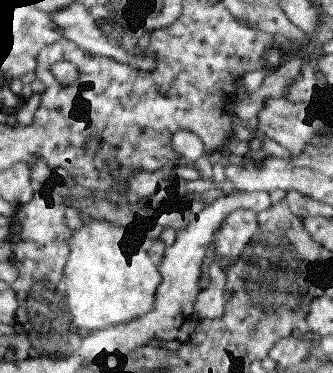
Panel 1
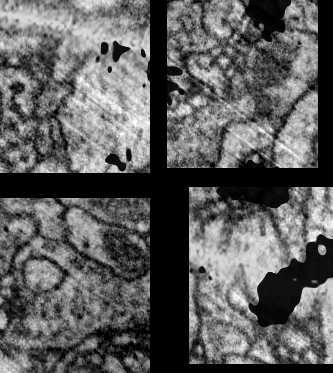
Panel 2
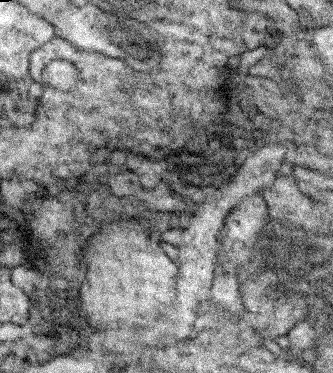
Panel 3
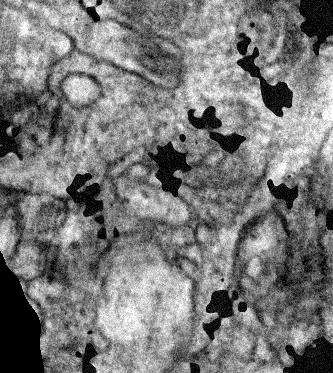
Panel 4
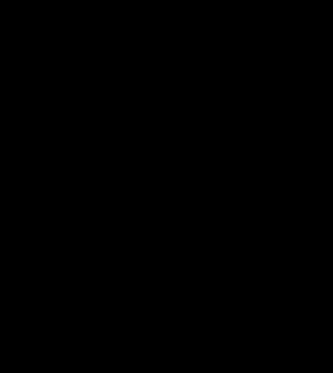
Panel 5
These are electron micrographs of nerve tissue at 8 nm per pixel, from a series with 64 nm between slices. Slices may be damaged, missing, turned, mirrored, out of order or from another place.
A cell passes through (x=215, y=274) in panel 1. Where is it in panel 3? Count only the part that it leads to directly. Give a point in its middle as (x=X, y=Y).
(x=227, y=294)

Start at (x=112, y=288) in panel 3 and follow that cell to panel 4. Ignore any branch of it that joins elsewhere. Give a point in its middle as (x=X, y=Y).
(x=148, y=311)

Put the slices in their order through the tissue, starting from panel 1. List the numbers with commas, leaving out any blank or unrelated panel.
1, 3, 4, 2

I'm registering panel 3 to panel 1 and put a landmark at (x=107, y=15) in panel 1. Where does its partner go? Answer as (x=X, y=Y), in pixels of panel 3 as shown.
(x=97, y=9)

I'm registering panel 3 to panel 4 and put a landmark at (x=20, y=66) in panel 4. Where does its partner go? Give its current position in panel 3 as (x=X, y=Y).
(x=1, y=54)

